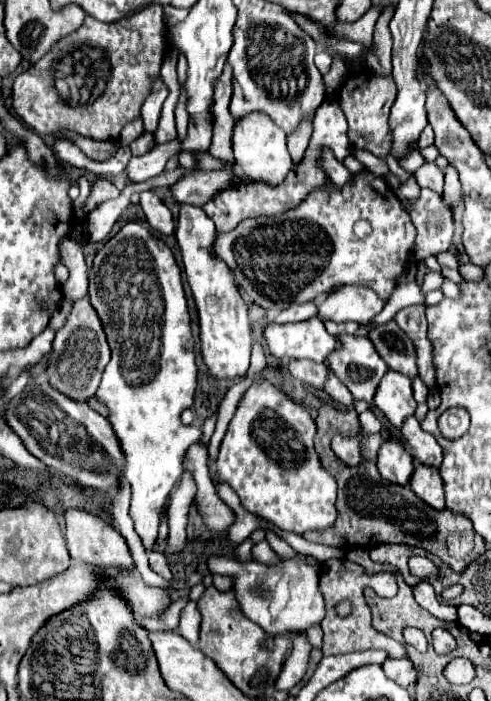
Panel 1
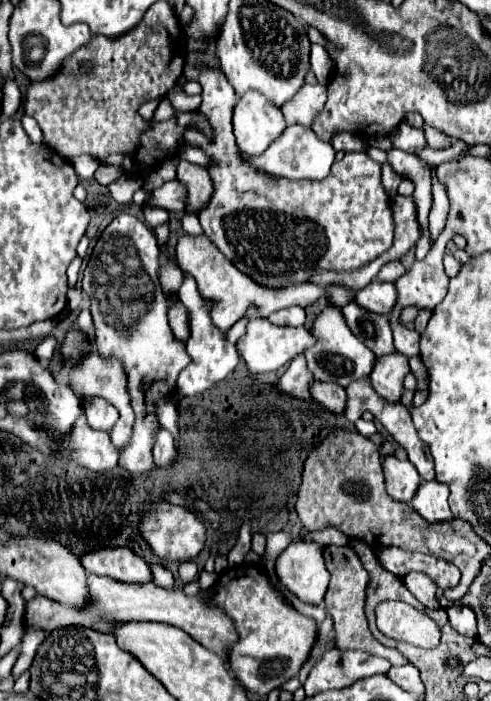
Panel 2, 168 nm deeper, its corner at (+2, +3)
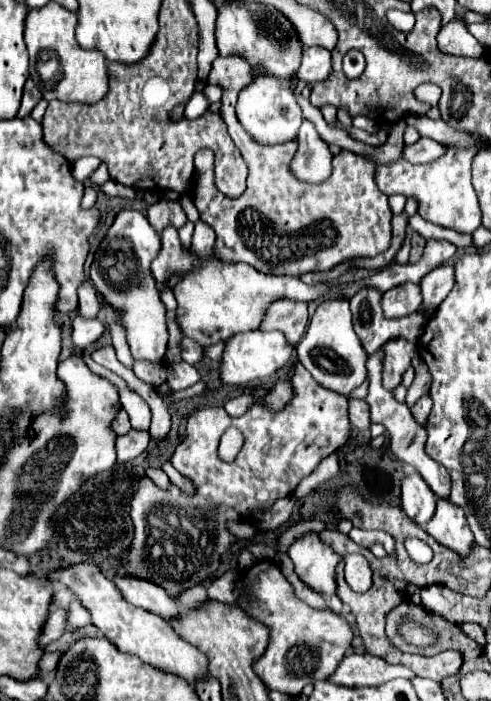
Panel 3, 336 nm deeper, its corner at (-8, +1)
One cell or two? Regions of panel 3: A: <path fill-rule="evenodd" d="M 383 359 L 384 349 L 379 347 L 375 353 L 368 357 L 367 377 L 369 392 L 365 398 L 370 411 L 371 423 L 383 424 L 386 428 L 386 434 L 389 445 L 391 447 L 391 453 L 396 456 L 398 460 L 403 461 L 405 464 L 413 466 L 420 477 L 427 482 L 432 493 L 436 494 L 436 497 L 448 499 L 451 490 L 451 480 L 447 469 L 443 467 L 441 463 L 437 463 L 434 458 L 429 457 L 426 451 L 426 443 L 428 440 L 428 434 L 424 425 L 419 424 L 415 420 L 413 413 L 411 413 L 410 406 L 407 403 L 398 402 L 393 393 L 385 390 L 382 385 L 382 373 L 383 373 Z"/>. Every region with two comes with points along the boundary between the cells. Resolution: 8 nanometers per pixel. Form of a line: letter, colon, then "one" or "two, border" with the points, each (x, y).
A: one

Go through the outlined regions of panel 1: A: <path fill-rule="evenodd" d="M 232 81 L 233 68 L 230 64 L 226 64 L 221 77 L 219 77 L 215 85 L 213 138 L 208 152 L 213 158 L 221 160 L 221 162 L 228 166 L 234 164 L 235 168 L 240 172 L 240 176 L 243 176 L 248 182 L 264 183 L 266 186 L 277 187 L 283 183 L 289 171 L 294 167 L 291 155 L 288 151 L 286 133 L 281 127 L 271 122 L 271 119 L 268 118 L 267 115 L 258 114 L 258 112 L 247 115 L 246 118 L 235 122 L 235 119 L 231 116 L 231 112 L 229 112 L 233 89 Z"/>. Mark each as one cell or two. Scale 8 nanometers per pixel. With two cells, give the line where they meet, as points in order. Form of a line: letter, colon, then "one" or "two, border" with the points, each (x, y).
A: two, border (236, 122), (231, 137), (234, 163)

